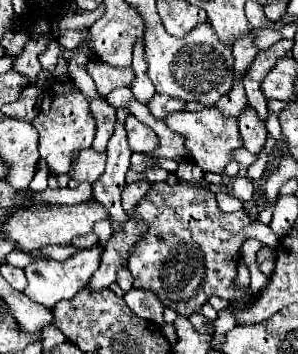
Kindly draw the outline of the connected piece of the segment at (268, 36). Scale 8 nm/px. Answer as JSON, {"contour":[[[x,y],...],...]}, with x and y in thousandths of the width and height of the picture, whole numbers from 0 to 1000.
{"contour":[[[876,79],[876,85],[862,90],[856,124],[862,124],[876,141],[896,141],[896,136],[903,136],[909,124],[923,124],[936,107],[943,107],[936,79]]]}

